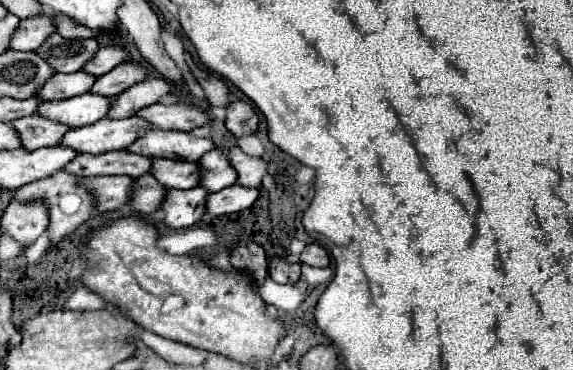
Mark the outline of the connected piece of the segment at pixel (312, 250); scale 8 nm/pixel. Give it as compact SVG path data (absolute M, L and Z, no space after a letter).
M308 244L302 254L300 254L300 264L308 264L308 266L318 266L318 268L326 268L330 264L330 258L326 254L326 250L320 244Z

